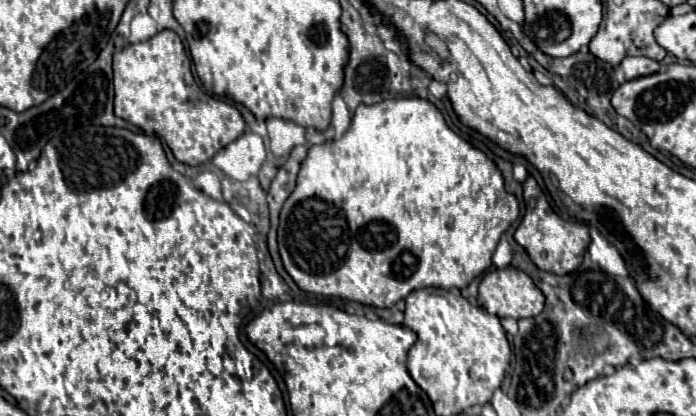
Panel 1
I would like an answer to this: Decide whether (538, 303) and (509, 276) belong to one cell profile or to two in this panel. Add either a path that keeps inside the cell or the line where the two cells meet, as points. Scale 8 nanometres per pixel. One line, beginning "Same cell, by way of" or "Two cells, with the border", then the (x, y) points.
Same cell, by way of (538, 301)

